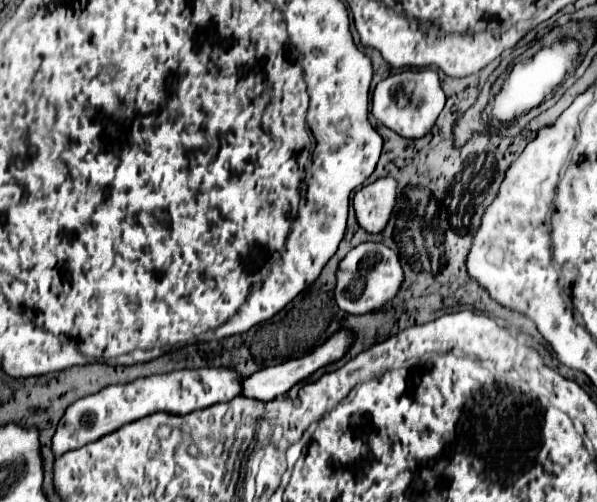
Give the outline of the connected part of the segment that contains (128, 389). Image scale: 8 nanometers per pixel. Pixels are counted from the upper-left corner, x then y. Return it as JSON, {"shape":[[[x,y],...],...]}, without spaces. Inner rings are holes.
{"shape":[[[204,367],[196,371],[172,371],[164,375],[150,375],[126,385],[110,385],[94,395],[78,399],[66,409],[52,437],[52,453],[60,457],[66,451],[80,449],[82,445],[98,441],[100,437],[120,429],[122,425],[152,413],[162,411],[170,415],[188,415],[196,409],[206,409],[210,405],[230,401],[240,393],[240,383],[242,383],[242,377],[236,375],[234,371]]]}

